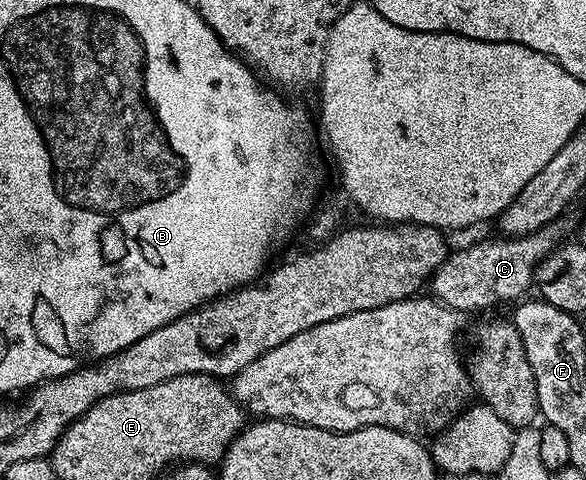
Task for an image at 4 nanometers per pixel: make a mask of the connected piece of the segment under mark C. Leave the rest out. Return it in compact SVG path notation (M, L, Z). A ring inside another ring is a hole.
M546 227L524 237L499 235L496 241L479 241L468 249L459 249L456 253L454 250L431 278L430 292L439 304L465 315L477 309L491 309L513 297L522 298L527 285L529 289L532 284L535 269L556 248L558 237L555 227Z

